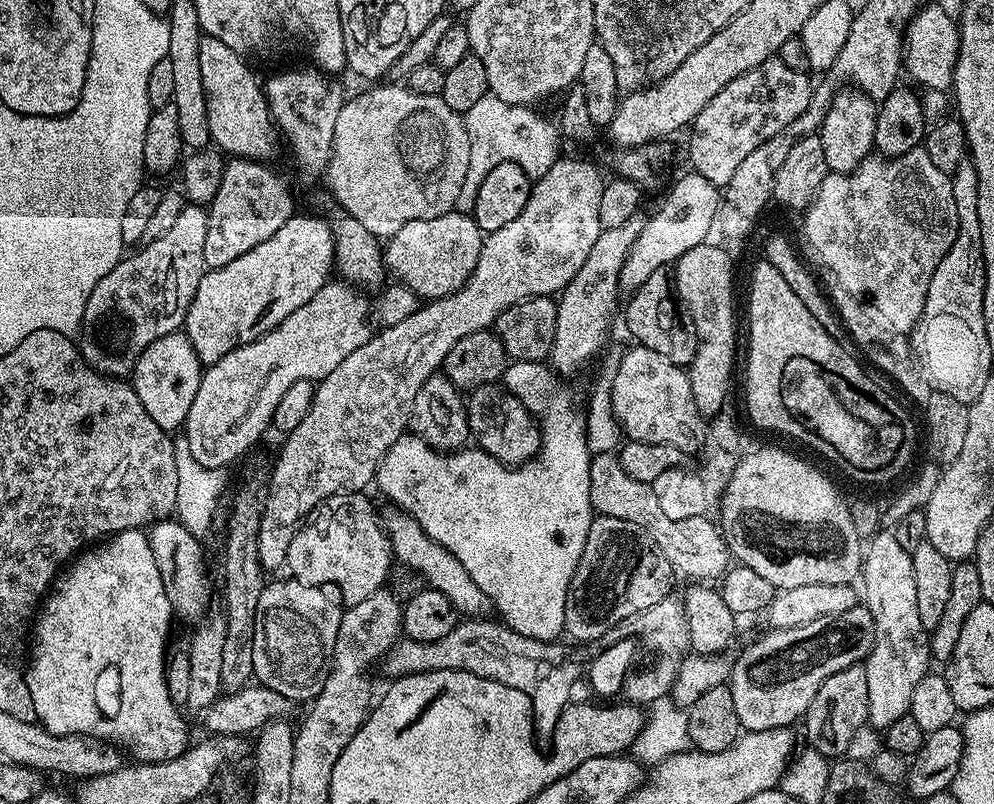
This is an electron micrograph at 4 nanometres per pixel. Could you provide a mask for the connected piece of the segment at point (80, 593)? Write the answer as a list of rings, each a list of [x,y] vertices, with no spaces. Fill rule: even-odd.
[[[143,531],[118,532],[107,542],[81,551],[67,565],[66,571],[59,577],[55,587],[47,593],[46,599],[39,605],[38,615],[34,620],[36,645],[33,648],[31,645],[30,648],[30,659],[26,664],[26,679],[30,690],[30,698],[34,698],[34,710],[39,726],[56,736],[84,736],[91,740],[119,746],[124,750],[129,748],[136,755],[133,757],[140,762],[173,760],[181,756],[190,744],[188,730],[184,726],[184,720],[180,717],[179,710],[172,704],[164,704],[164,695],[168,692],[168,684],[164,681],[164,651],[168,648],[168,631],[172,628],[172,620],[174,621],[172,603],[166,594],[162,574],[158,574],[158,562],[154,562],[154,553],[151,550],[148,537]]]

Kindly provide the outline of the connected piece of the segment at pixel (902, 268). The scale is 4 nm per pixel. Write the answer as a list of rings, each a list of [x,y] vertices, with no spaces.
[[[923,146],[911,148],[906,154],[891,158],[879,154],[870,154],[852,172],[829,172],[816,188],[815,196],[808,201],[802,215],[804,215],[804,221],[800,224],[800,236],[804,239],[805,246],[816,255],[817,262],[825,264],[832,271],[830,273],[831,279],[837,280],[857,300],[866,301],[867,307],[875,315],[876,312],[880,315],[878,317],[879,323],[886,326],[889,332],[911,333],[918,322],[918,318],[924,312],[930,278],[934,278],[934,270],[938,266],[938,262],[942,262],[942,258],[950,250],[950,246],[954,246],[954,238],[958,234],[958,206],[954,202],[954,190],[949,173],[938,170],[938,166],[934,166],[934,162],[930,162],[930,154],[926,154]]]

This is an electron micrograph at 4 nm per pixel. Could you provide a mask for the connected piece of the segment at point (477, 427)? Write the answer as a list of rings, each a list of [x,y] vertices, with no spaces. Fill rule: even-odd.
[[[484,384],[482,387],[473,389],[466,398],[467,422],[469,433],[475,443],[488,452],[496,460],[502,461],[509,467],[517,467],[525,461],[532,459],[540,450],[539,431],[535,428],[534,418],[524,403],[512,392],[500,384]]]

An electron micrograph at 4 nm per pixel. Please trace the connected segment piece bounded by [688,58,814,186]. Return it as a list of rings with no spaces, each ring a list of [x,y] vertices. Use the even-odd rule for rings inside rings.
[[[773,58],[754,66],[754,70],[746,70],[734,82],[730,82],[696,116],[694,129],[696,133],[688,140],[688,156],[692,159],[692,168],[697,177],[701,180],[709,180],[714,185],[723,186],[730,182],[734,170],[738,170],[738,165],[743,162],[753,150],[758,150],[758,146],[767,144],[779,137],[806,110],[806,106],[812,97],[813,81],[808,81],[796,68],[791,68],[786,61],[781,58]]]

